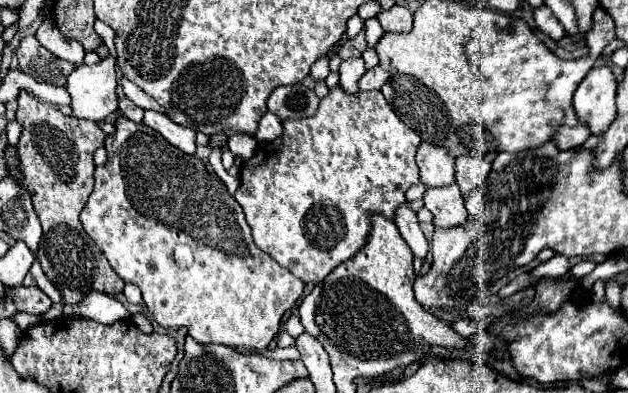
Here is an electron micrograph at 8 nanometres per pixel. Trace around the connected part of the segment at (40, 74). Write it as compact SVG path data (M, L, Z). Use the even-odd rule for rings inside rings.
M24 36L16 48L20 70L38 82L66 86L66 78L76 68L44 50L34 36Z

